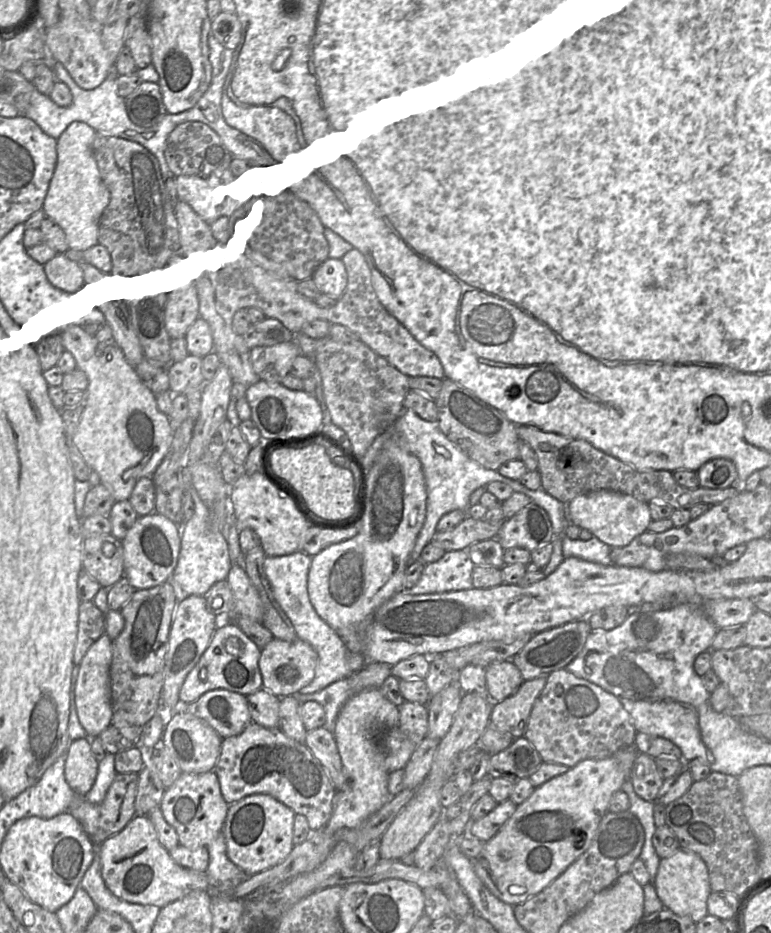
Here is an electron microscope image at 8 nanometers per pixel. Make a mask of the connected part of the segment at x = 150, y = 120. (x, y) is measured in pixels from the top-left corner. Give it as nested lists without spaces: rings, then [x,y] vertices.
[[[142,82],[125,103],[130,120],[141,130],[156,130],[167,114],[158,83]]]

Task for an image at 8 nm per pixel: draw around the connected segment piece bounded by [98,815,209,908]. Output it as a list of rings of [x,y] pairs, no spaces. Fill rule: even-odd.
[[[136,815],[119,833],[99,847],[101,873],[106,886],[117,897],[137,904],[160,908],[181,899],[194,890],[208,890],[206,871],[196,871],[177,864],[158,838],[157,830],[147,815]]]

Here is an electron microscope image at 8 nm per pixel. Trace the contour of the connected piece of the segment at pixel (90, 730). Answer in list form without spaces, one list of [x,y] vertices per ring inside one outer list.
[[[105,633],[90,646],[80,663],[75,686],[75,705],[78,719],[90,739],[98,737],[112,723],[111,662],[112,640]]]

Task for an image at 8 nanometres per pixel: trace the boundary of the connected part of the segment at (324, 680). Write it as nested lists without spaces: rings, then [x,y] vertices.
[[[297,551],[283,556],[265,556],[264,571],[271,585],[273,596],[293,625],[297,637],[309,643],[318,654],[315,676],[300,692],[312,694],[328,685],[347,678],[366,665],[364,654],[352,654],[336,632],[317,614],[310,602],[307,580],[312,557]]]

